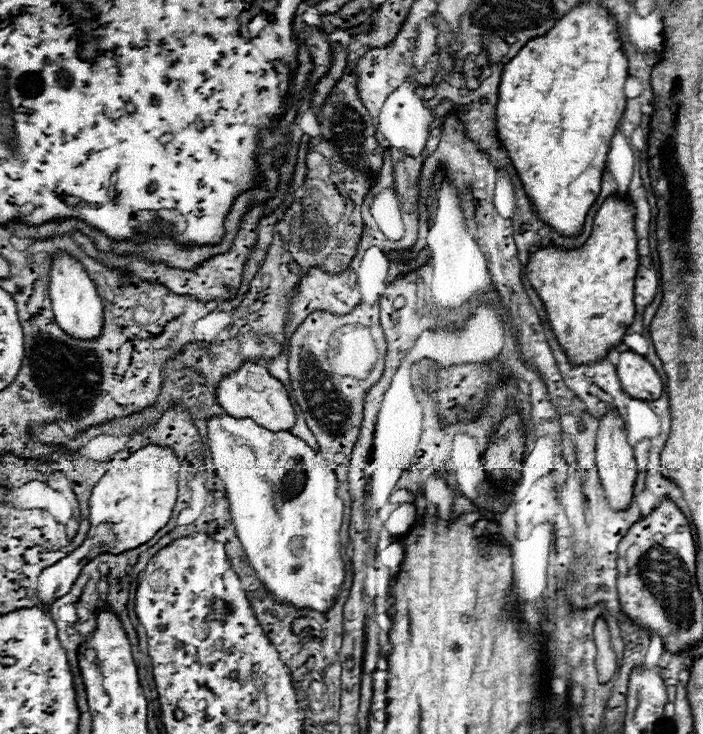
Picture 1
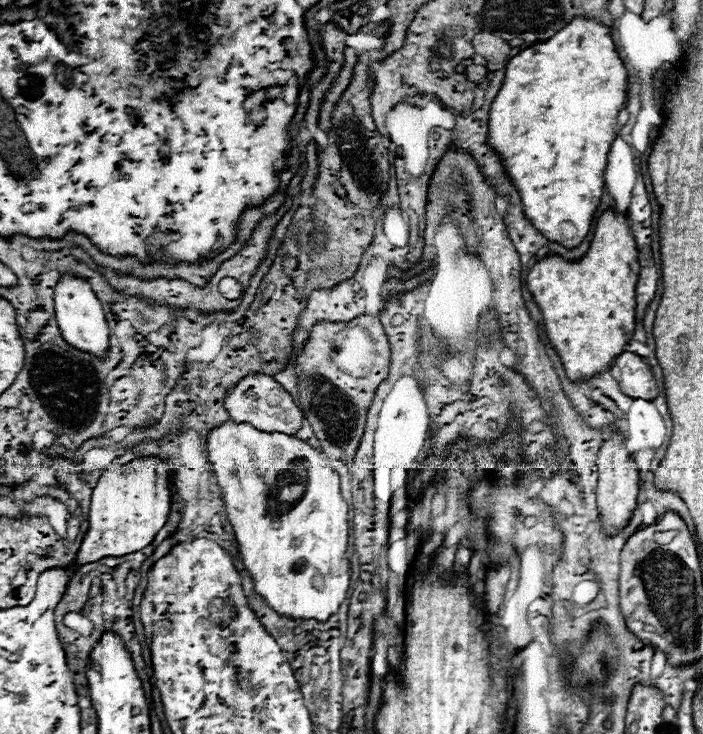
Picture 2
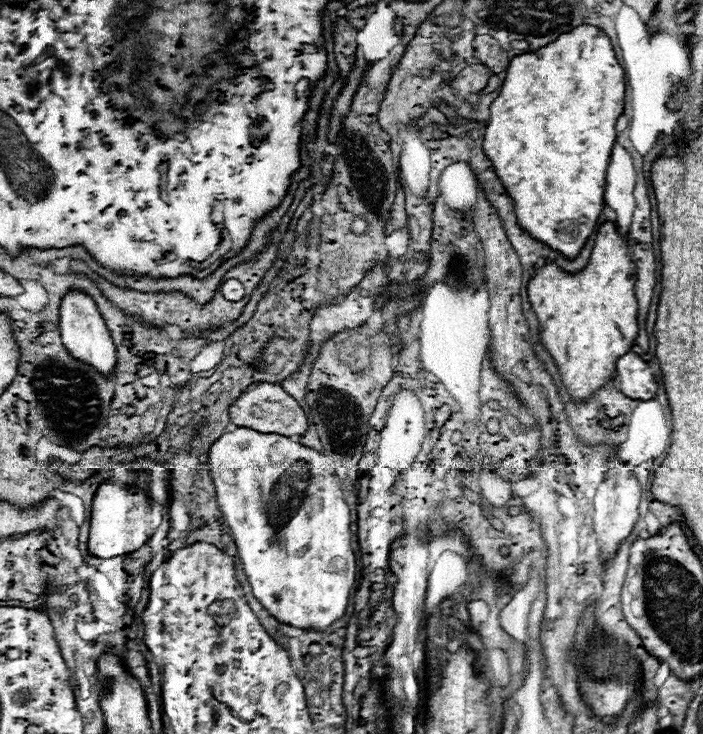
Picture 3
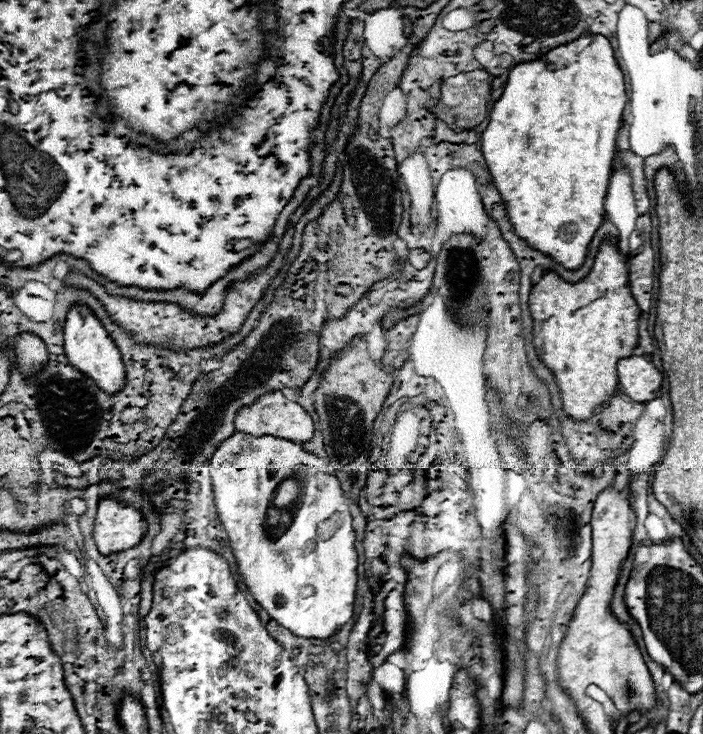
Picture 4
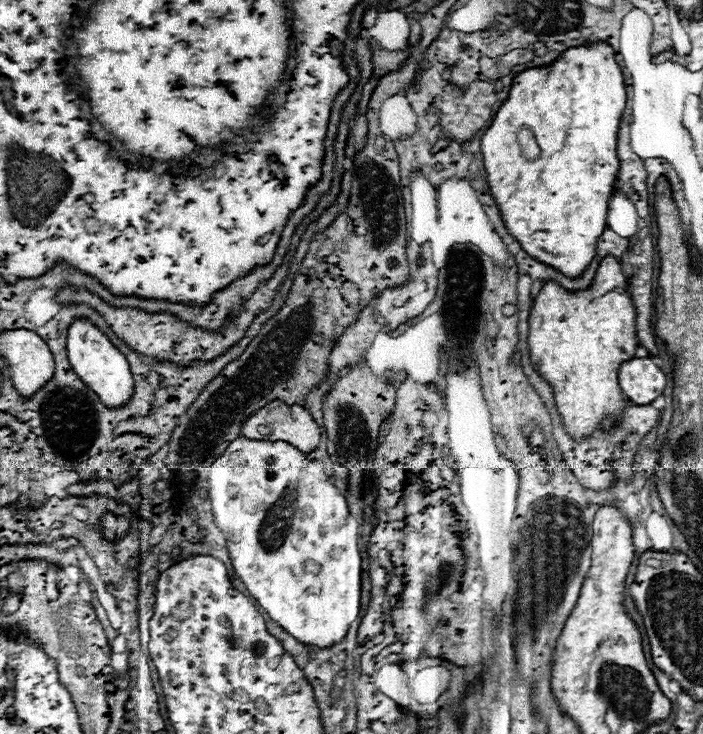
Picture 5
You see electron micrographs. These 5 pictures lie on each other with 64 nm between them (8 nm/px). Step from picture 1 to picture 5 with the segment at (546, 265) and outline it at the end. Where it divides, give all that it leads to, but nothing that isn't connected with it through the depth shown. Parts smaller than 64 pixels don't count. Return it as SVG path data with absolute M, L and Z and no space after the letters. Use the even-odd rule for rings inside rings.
M612 254L604 256L592 284L586 290L578 290L578 292L568 292L554 280L544 282L530 310L528 348L534 368L554 388L556 408L570 436L574 438L590 436L598 426L610 424L628 402L618 382L618 368L622 362L634 358L634 352L638 348L636 308L628 292L628 280L624 276L622 264Z

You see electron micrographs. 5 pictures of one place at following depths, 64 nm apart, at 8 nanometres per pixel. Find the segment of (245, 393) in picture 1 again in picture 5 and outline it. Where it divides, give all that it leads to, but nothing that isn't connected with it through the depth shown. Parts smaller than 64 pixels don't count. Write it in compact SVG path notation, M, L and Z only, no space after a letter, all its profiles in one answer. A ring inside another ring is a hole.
M282 400L268 402L264 408L260 408L250 418L246 418L242 422L242 434L246 438L252 438L252 440L286 440L306 454L310 450L314 450L320 442L320 428L314 422L314 418L308 414L308 410L302 408L302 406L296 406L296 404L290 406Z

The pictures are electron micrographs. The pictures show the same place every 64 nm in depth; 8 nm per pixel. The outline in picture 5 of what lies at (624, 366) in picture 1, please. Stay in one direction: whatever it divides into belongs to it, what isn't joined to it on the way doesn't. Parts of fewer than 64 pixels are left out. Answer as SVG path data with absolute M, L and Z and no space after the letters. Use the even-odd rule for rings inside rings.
M632 358L624 362L618 370L618 378L624 396L636 404L650 404L662 396L666 388L666 376L652 358Z

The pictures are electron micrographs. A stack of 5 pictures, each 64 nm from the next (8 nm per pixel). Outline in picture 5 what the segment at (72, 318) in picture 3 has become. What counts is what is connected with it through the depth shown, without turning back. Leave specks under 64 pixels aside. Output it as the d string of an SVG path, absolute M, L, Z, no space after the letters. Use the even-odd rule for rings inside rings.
M76 318L70 324L68 336L66 336L66 352L68 352L68 360L70 360L72 370L100 396L100 400L106 406L120 406L130 398L134 380L132 380L130 366L128 366L126 358L108 340L108 336L104 332L100 332L98 326L94 326L88 318Z

